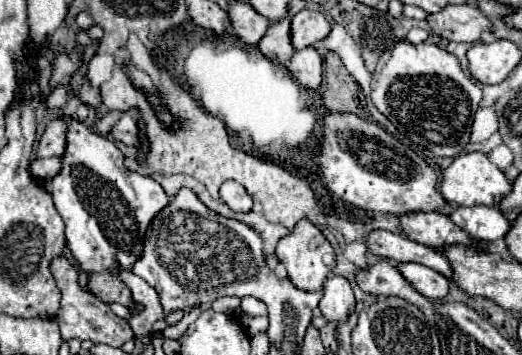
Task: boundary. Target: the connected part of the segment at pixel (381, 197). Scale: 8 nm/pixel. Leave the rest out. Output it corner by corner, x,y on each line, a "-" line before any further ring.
326,110
322,120
320,152
312,152
312,160
320,166
328,190
358,208
396,216
418,210
438,210
442,214
452,212
436,188
438,176
434,168
430,168
410,146
388,134
380,124
368,122
352,112

